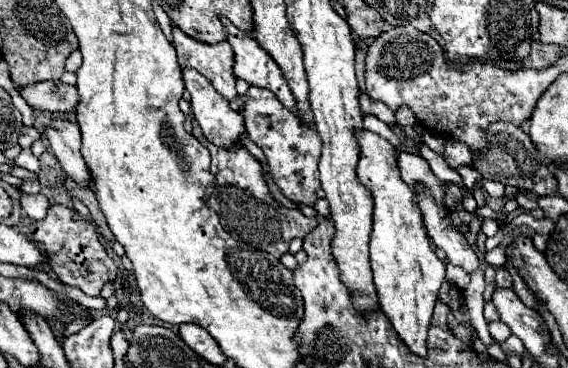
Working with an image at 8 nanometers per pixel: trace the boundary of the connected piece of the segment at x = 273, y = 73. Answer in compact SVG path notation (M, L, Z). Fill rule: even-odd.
M223 17L221 23L227 27L229 43L235 51L235 67L233 67L235 75L247 81L249 85L273 91L287 109L297 111L293 109L295 107L293 93L289 91L289 85L285 83L285 77L281 75L281 69L277 67L277 63L269 59L269 53L261 51L261 47L253 43L253 37L237 29L229 19Z

